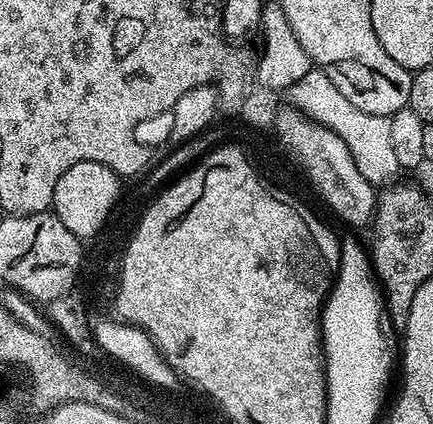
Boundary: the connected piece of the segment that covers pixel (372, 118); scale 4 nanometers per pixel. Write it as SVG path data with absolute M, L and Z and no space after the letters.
M313 67L302 79L299 79L289 90L292 103L302 114L337 133L350 149L361 175L373 185L385 185L392 182L401 169L394 156L390 138L388 118L382 115L363 113L351 101L342 96L327 73Z

